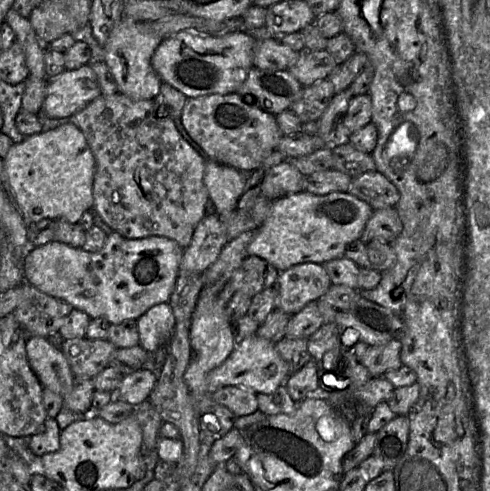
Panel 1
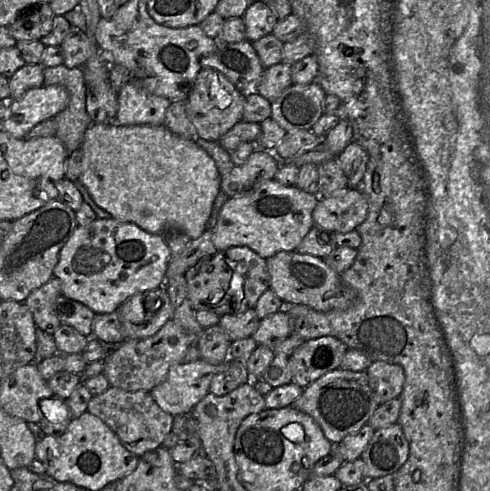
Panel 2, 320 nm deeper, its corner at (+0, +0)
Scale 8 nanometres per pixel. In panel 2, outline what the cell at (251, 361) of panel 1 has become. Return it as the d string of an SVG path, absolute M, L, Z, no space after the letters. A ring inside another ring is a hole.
M201 359L173 365L168 372L167 379L154 387L150 394L159 407L170 415L189 415L196 404L209 393L213 377L225 371L229 367L228 361L230 360L218 365L209 364Z

